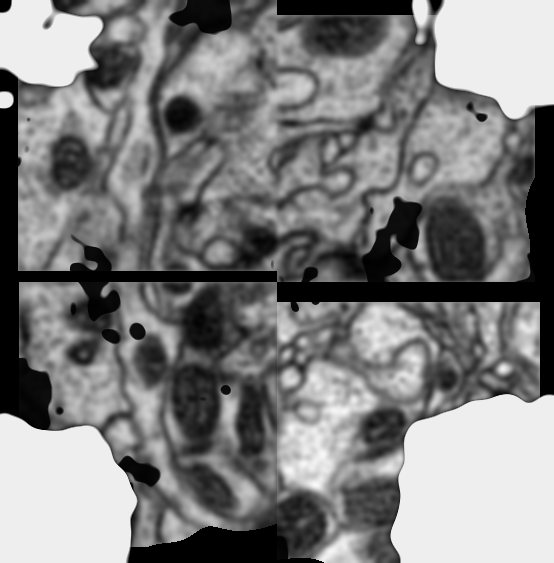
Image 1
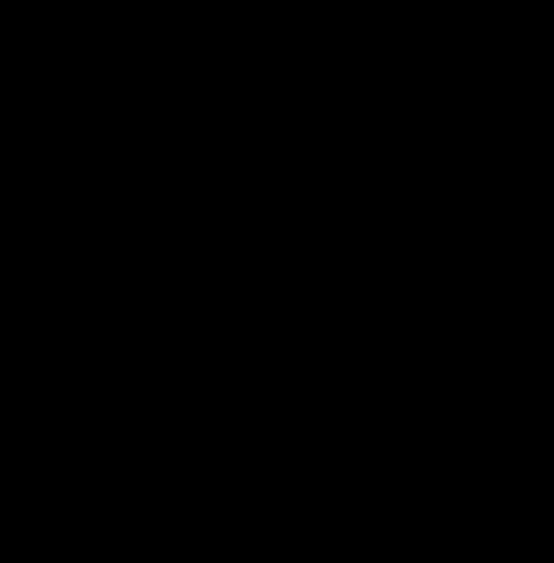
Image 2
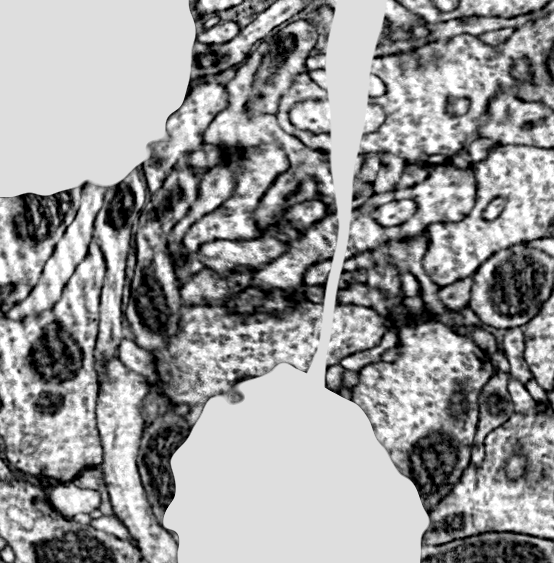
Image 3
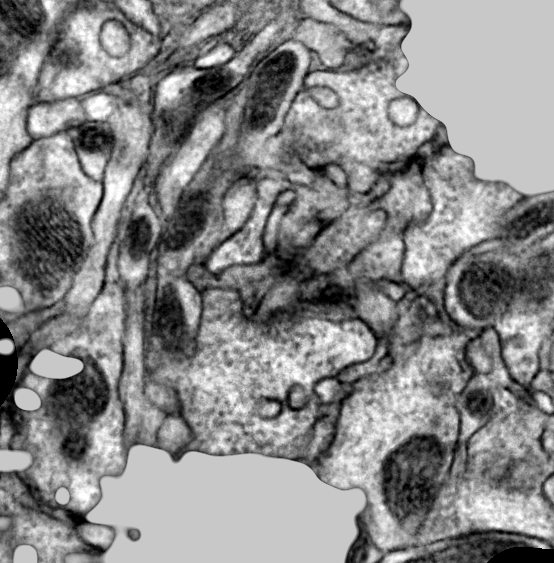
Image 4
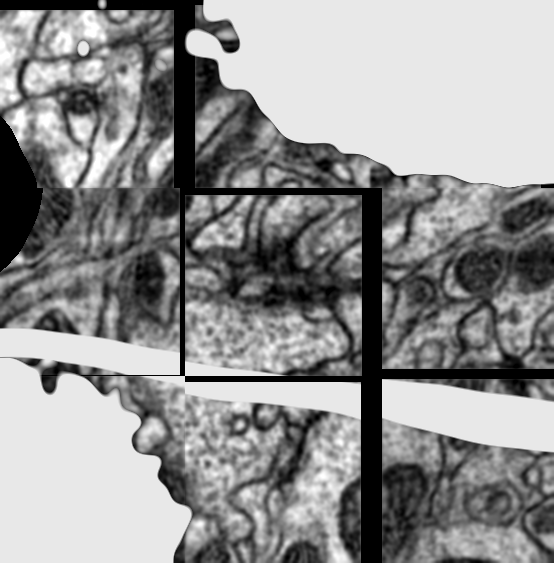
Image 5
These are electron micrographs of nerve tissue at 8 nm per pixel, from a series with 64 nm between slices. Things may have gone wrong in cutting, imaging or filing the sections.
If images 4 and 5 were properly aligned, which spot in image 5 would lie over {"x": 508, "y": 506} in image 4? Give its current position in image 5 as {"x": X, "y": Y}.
{"x": 485, "y": 537}

